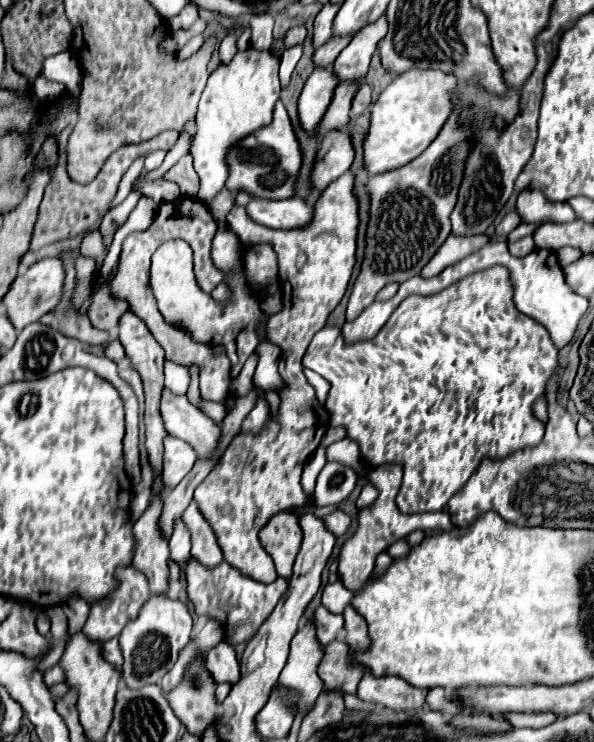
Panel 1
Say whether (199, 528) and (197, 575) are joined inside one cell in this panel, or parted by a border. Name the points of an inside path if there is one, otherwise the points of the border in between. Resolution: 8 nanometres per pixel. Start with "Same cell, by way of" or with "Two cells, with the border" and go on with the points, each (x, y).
Two cells, with the border (191, 557), (197, 558), (197, 561), (200, 561), (201, 565), (206, 565), (210, 568), (220, 565), (220, 562), (223, 561)

